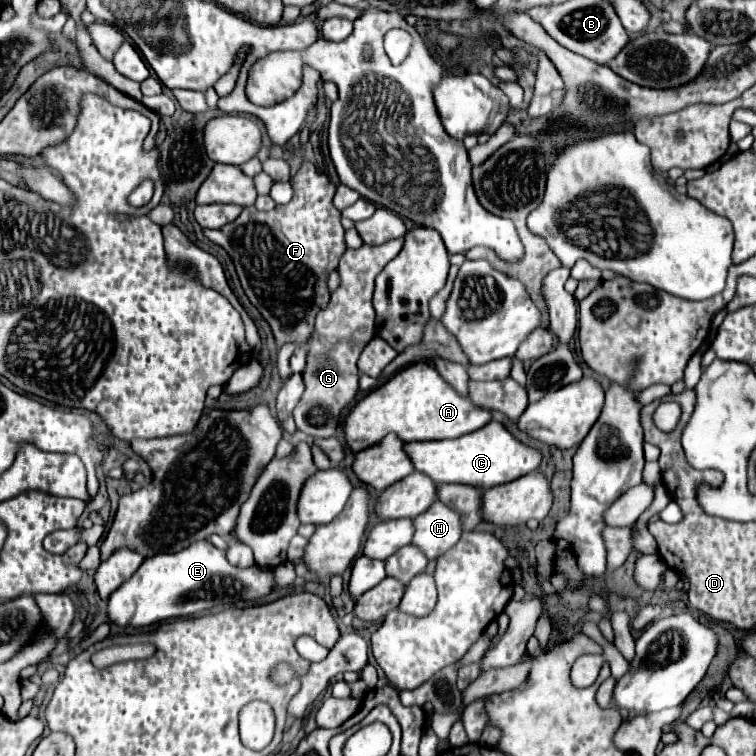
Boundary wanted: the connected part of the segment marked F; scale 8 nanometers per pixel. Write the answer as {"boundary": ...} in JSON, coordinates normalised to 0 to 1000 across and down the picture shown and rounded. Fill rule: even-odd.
{"boundary":[[[399,212],[392,233],[386,233],[386,249],[389,262],[376,272],[357,280],[341,280],[331,272],[291,304],[270,304],[275,317],[307,339],[317,376],[357,429],[368,460],[381,452],[407,458],[415,442],[415,421],[437,399],[431,370],[458,333],[450,280],[439,270],[444,246],[429,230],[421,230],[413,214]]]}

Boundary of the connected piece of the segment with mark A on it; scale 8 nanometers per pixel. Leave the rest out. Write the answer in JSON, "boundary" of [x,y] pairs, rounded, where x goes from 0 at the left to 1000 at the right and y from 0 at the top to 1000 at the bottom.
{"boundary":[[[550,479],[519,497],[508,511],[492,516],[476,529],[458,553],[458,585],[466,598],[500,587],[511,574],[521,571],[534,585],[606,579],[640,566],[651,556],[651,545],[624,534],[624,529],[603,519],[571,481]]]}

